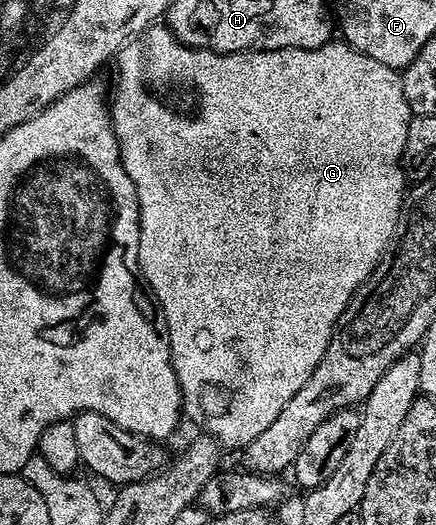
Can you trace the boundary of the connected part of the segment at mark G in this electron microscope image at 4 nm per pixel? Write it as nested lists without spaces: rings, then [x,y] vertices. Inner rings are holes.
[[[155,23],[155,37],[147,37],[147,41],[155,41],[155,57],[143,57],[143,53],[139,53],[139,49],[135,49],[135,44],[131,40],[119,50],[117,60],[127,67],[129,79],[113,81],[115,94],[112,92],[109,97],[111,126],[119,144],[119,158],[125,167],[125,175],[129,175],[129,179],[133,179],[133,187],[137,191],[139,272],[167,328],[171,344],[171,362],[173,363],[173,371],[177,375],[177,383],[183,392],[182,412],[185,414],[186,420],[188,417],[199,428],[199,431],[218,441],[224,450],[242,451],[249,443],[253,443],[253,439],[257,439],[257,435],[261,435],[261,431],[265,431],[265,427],[269,427],[269,423],[273,423],[273,419],[277,419],[277,415],[281,415],[281,407],[285,407],[285,403],[289,403],[289,399],[293,399],[293,395],[297,395],[297,391],[301,391],[301,387],[305,387],[309,375],[313,375],[313,367],[317,367],[317,363],[321,363],[321,355],[325,355],[325,347],[329,347],[329,339],[333,335],[335,324],[338,323],[339,317],[351,301],[352,295],[359,290],[359,285],[375,270],[377,263],[383,258],[383,252],[387,250],[387,244],[391,242],[391,236],[397,227],[399,209],[403,205],[405,196],[405,184],[403,185],[405,174],[401,162],[405,147],[405,135],[409,131],[409,123],[413,114],[405,99],[400,70],[385,67],[385,63],[377,63],[377,59],[369,59],[369,55],[359,53],[346,43],[338,43],[339,45],[328,43],[319,49],[268,49],[249,53],[215,53],[211,49],[191,49],[187,45],[182,45],[163,23]],[[143,61],[147,61],[147,65],[151,65],[151,69],[155,69],[155,73],[151,73],[151,81],[159,81],[159,77],[163,77],[163,81],[167,81],[167,85],[171,85],[171,89],[179,89],[179,93],[183,93],[183,89],[187,89],[187,101],[195,101],[193,116],[183,117],[183,113],[171,113],[171,109],[159,109],[159,105],[155,105],[155,101],[151,101],[151,97],[147,97],[147,93],[143,93],[143,89],[139,89],[139,85],[143,85],[143,81],[139,81],[139,77],[143,77]]]

